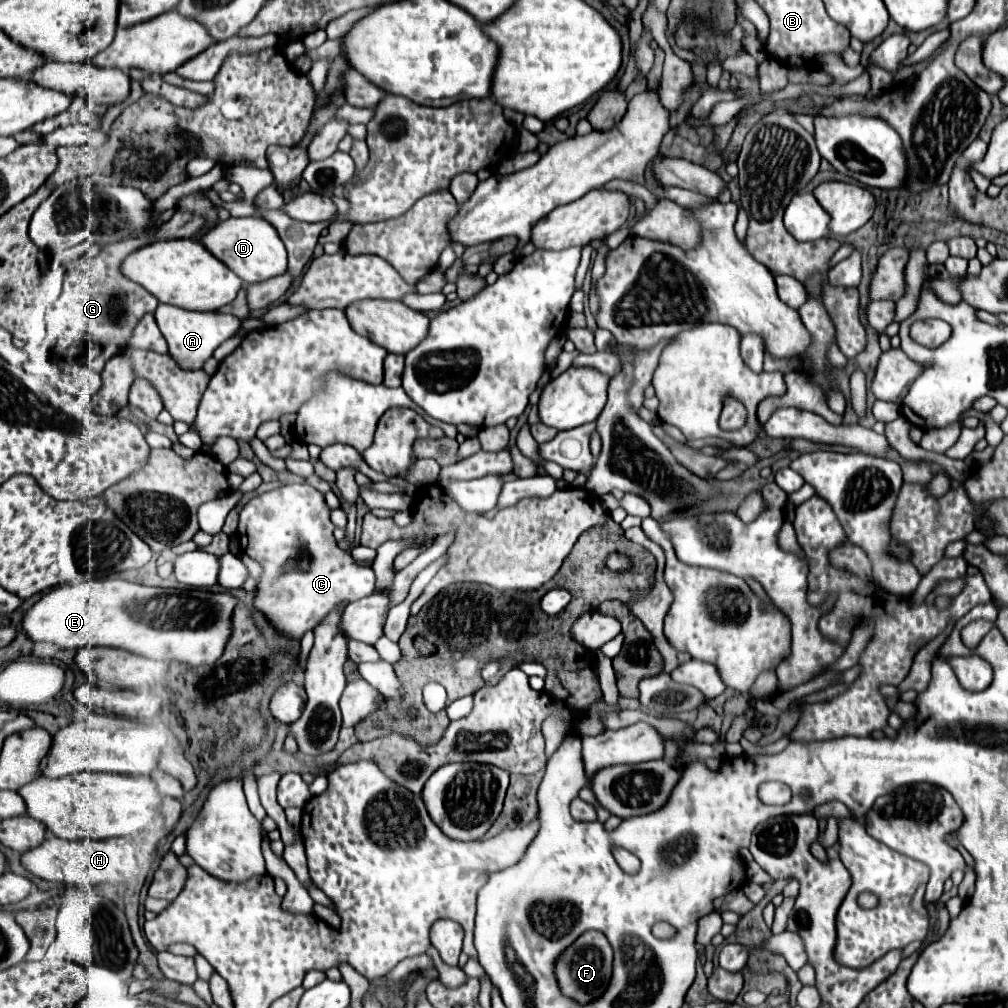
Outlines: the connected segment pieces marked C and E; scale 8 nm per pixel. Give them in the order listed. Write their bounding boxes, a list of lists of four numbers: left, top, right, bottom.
[[238,484,374,638],[22,580,238,666]]

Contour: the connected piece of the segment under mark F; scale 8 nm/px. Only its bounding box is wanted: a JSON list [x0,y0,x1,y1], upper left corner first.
[554,930,614,1004]

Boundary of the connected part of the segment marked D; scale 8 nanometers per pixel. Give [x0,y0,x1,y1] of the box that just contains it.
[200,218,286,284]

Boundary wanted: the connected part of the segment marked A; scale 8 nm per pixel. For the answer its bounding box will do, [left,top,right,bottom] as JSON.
[154,304,240,370]

